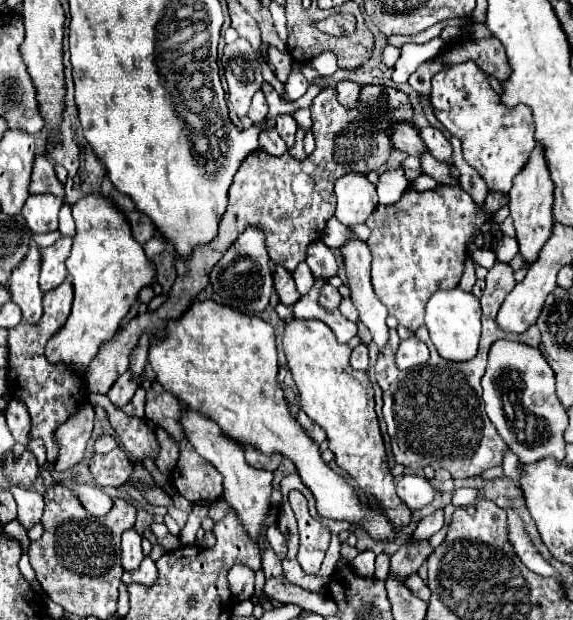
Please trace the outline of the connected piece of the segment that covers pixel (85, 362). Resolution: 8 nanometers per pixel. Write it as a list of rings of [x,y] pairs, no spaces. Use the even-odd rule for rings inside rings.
[[[97,192],[87,194],[73,206],[73,218],[77,234],[73,236],[73,250],[67,258],[67,272],[75,286],[75,300],[65,328],[49,340],[45,356],[49,362],[65,362],[69,368],[85,372],[99,352],[99,344],[119,330],[139,290],[153,284],[157,268],[143,252],[143,246],[131,236],[127,220],[115,212],[115,204],[107,196]]]

